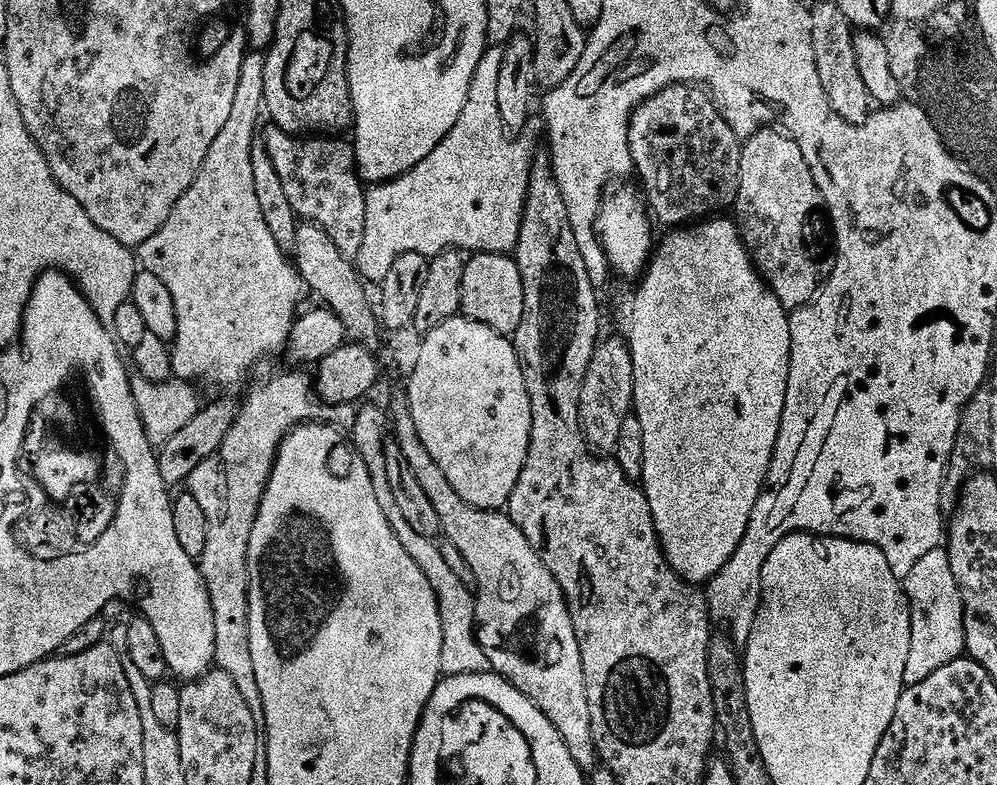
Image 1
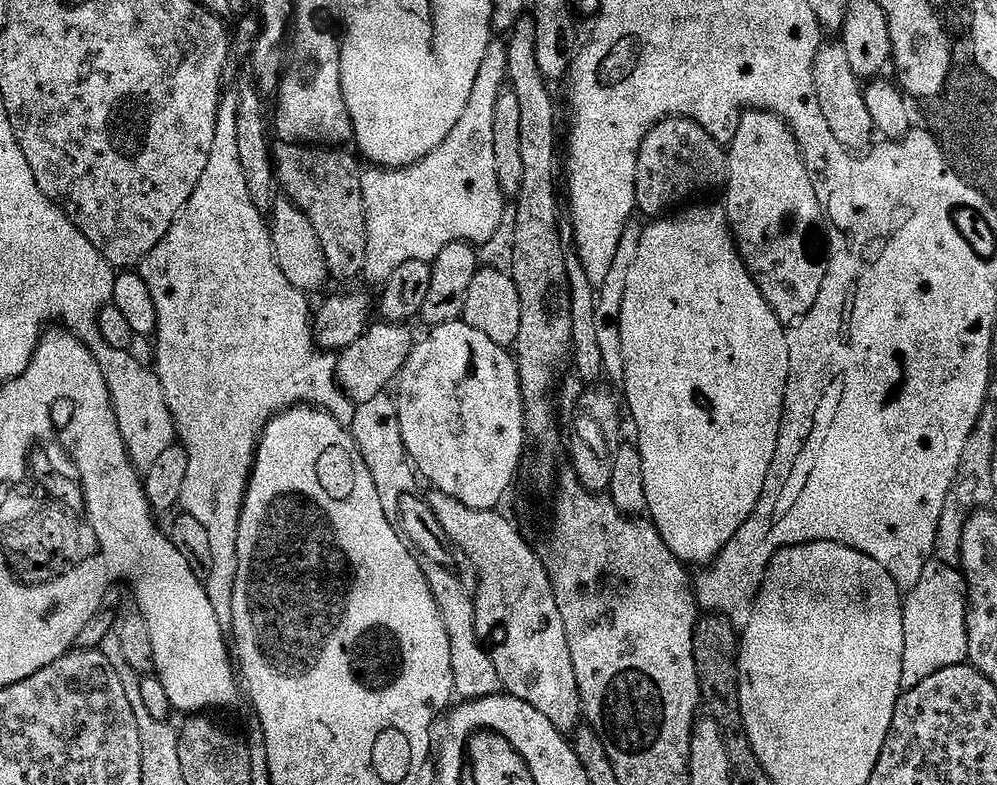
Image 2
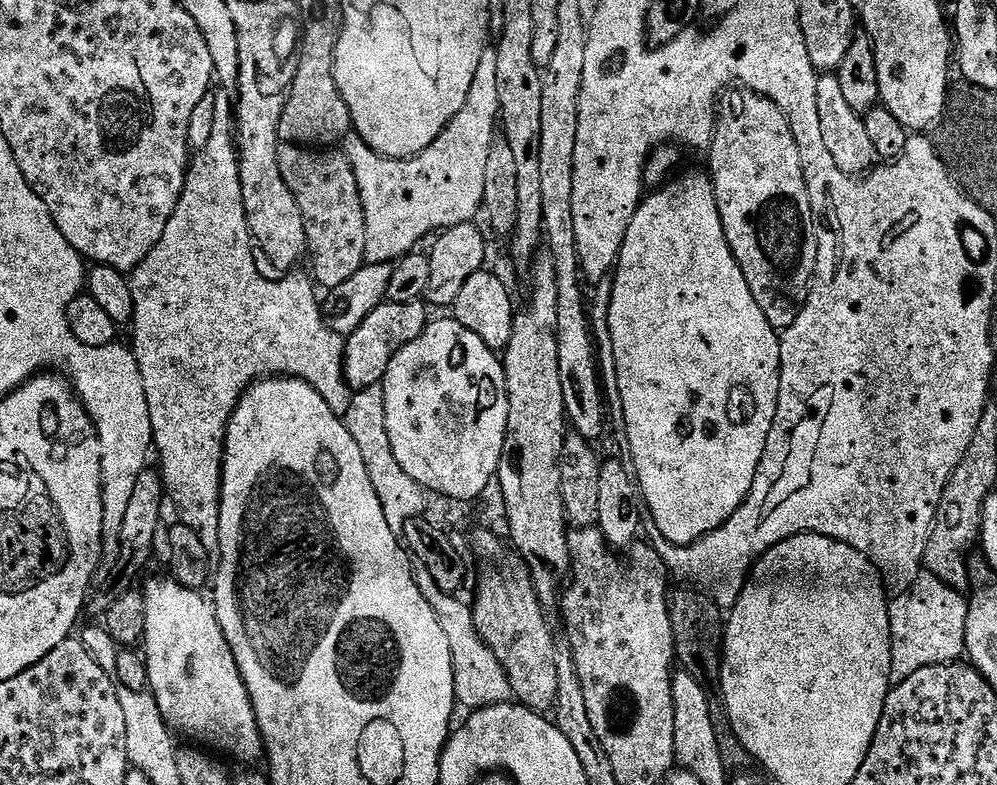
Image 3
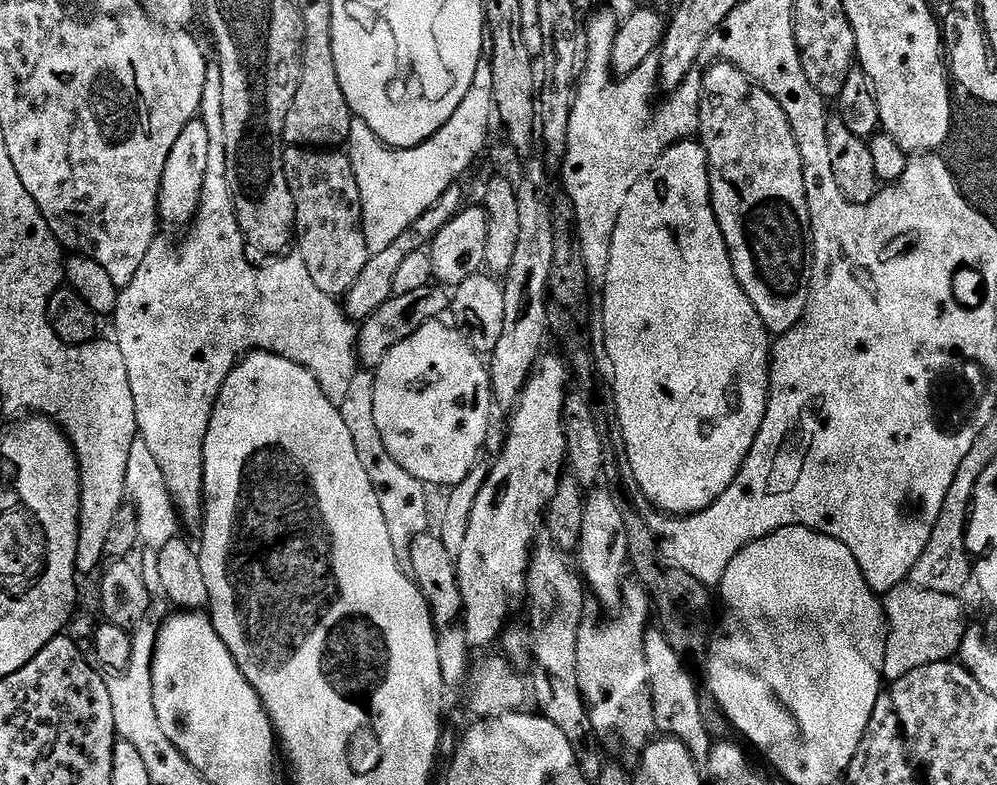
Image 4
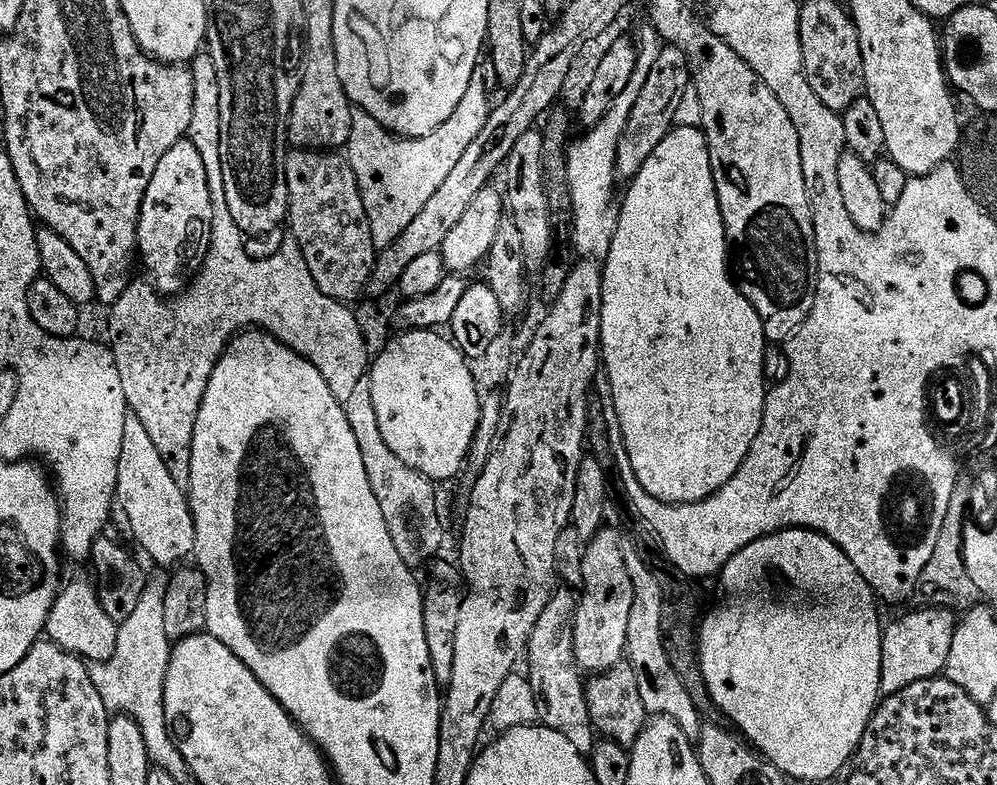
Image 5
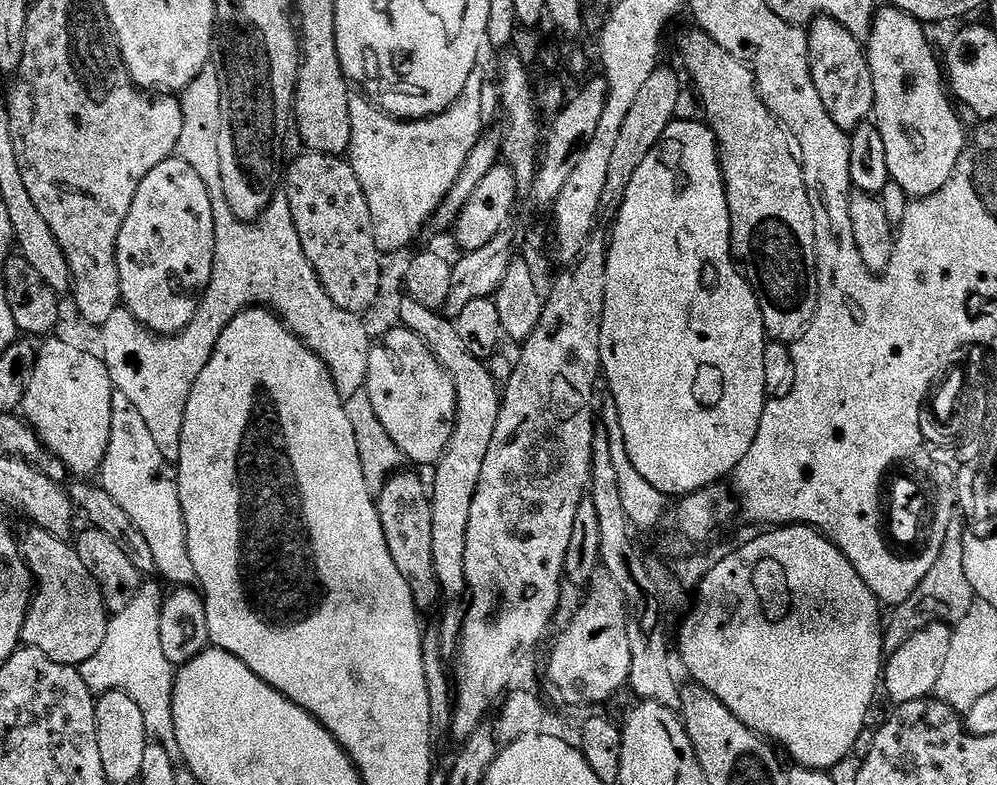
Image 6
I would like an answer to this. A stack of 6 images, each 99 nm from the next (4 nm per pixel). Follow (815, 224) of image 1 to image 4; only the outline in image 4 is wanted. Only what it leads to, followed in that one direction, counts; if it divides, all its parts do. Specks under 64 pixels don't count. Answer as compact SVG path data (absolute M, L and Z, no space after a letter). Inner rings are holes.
M719 62L708 73L703 73L702 87L700 90L700 131L699 139L704 145L708 155L708 177L710 178L710 190L712 191L712 209L716 215L718 226L724 235L724 241L730 254L730 262L734 274L738 278L740 288L750 298L754 310L762 318L769 333L773 337L785 336L795 324L804 316L808 305L808 285L810 283L810 261L812 258L812 216L808 213L808 199L806 198L806 186L804 185L804 167L798 150L798 142L786 114L780 103L760 85L759 80L753 80L747 76L741 68L727 62Z

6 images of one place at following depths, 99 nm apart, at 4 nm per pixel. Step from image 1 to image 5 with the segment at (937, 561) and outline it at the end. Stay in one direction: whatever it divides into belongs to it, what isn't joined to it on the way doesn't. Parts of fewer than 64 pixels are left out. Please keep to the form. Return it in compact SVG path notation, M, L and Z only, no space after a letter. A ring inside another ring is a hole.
M920 606L917 612L901 618L897 624L888 624L882 646L882 678L880 691L893 696L914 682L939 677L950 658L950 646L954 646L954 634L958 616L951 608L943 606Z

